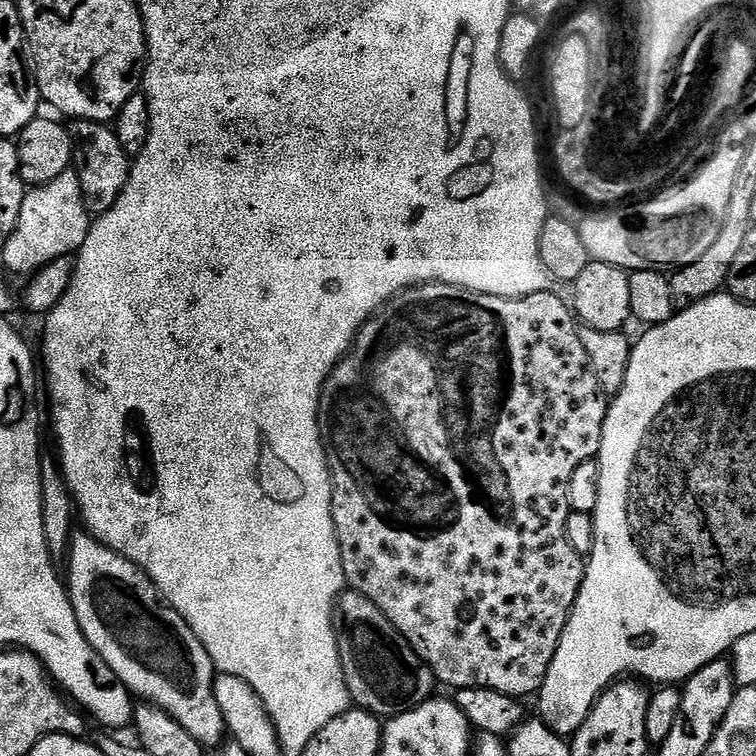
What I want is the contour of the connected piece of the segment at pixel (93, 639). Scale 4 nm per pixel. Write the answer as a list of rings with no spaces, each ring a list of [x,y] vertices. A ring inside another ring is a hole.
[[[87,530],[73,531],[72,541],[68,544],[67,564],[68,597],[72,600],[74,614],[86,642],[94,646],[102,662],[114,670],[116,677],[128,687],[133,697],[166,710],[166,714],[170,714],[178,726],[194,734],[194,738],[205,749],[212,750],[226,736],[222,710],[218,710],[218,702],[212,693],[212,683],[216,681],[218,673],[210,654],[206,654],[202,642],[198,642],[194,630],[190,630],[182,617],[164,601],[146,573],[122,554],[110,550],[100,540],[95,540]]]

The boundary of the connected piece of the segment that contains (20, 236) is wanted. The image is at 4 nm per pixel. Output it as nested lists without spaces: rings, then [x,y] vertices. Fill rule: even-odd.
[[[75,171],[58,174],[54,182],[25,191],[22,210],[14,234],[2,250],[4,264],[23,278],[31,277],[42,266],[54,262],[54,258],[70,256],[80,251],[90,227],[90,213],[82,198],[82,186]]]

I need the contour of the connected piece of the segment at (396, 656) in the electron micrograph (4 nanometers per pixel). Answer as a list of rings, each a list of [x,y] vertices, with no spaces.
[[[345,590],[336,600],[334,616],[338,621],[336,645],[342,674],[355,707],[381,718],[391,718],[433,699],[432,691],[438,688],[436,676],[370,598]]]

